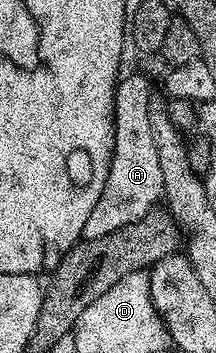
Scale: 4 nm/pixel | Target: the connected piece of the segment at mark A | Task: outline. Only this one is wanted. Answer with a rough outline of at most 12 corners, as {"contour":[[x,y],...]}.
{"contour":[[143,73],[122,78],[105,191],[86,240],[136,225],[160,204],[161,159]]}

